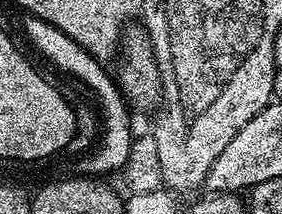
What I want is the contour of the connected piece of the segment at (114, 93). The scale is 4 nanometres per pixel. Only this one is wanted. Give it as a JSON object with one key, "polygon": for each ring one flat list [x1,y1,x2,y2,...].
{"polygon":[[27,16,25,20,26,33,30,36,30,41,47,57,45,60,49,64,55,65,62,74,78,77,86,93,95,93,98,96,96,108,100,118,100,132,97,134,96,144,89,150,90,158,83,163,81,172,98,179,106,175,102,173,114,173,117,169,118,172,125,170,128,163,128,151,134,142,136,130,130,126,131,110,128,108,111,70,109,73,103,62,91,55,84,47,80,47,80,43,76,43,76,39,64,35,64,31,60,31,60,27,39,17]]}

